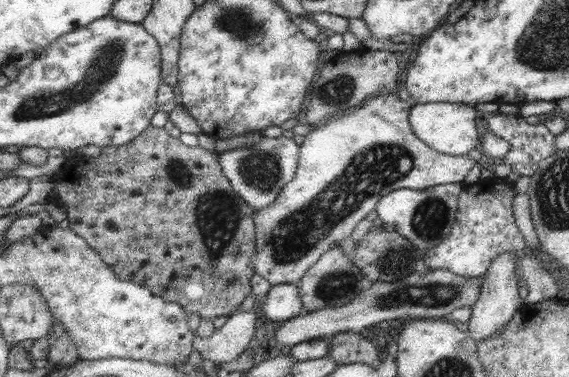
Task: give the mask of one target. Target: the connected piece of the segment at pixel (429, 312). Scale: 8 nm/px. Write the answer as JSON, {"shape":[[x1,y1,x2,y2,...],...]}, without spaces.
{"shape":[[429,269,414,271,395,282,373,283,367,290,362,290,355,300,340,307,325,307,316,311,303,312,295,318,280,323,275,328,276,340,288,348,302,342,333,337,344,332,359,333,363,328,397,318,447,319,457,308,473,306,481,295,483,277,465,278,457,276,447,269]]}

